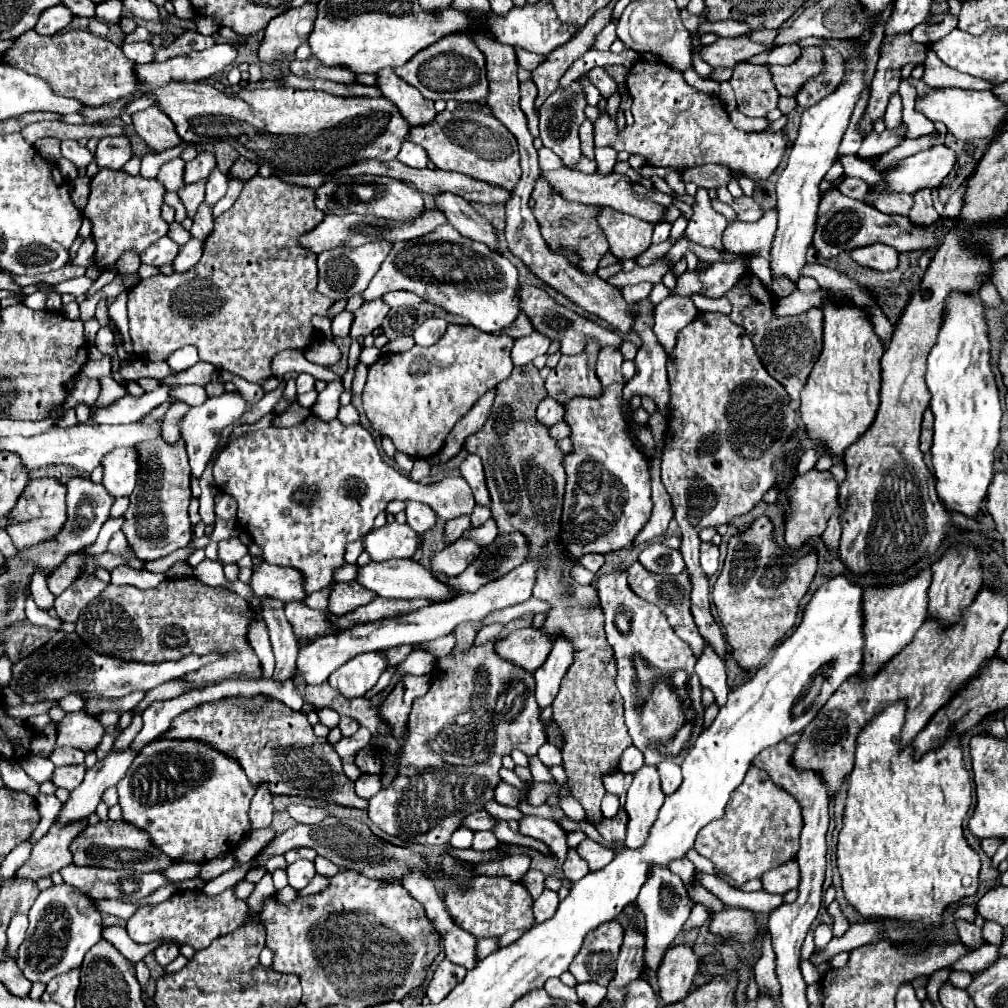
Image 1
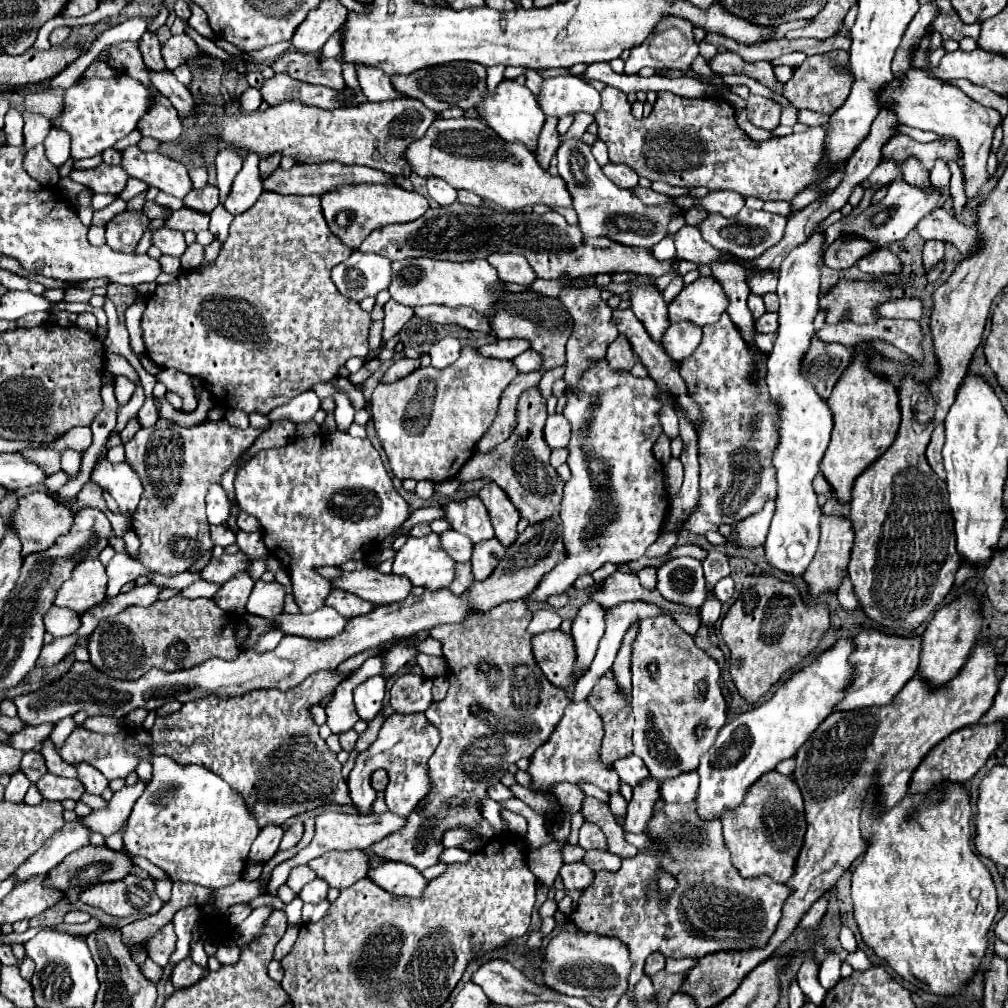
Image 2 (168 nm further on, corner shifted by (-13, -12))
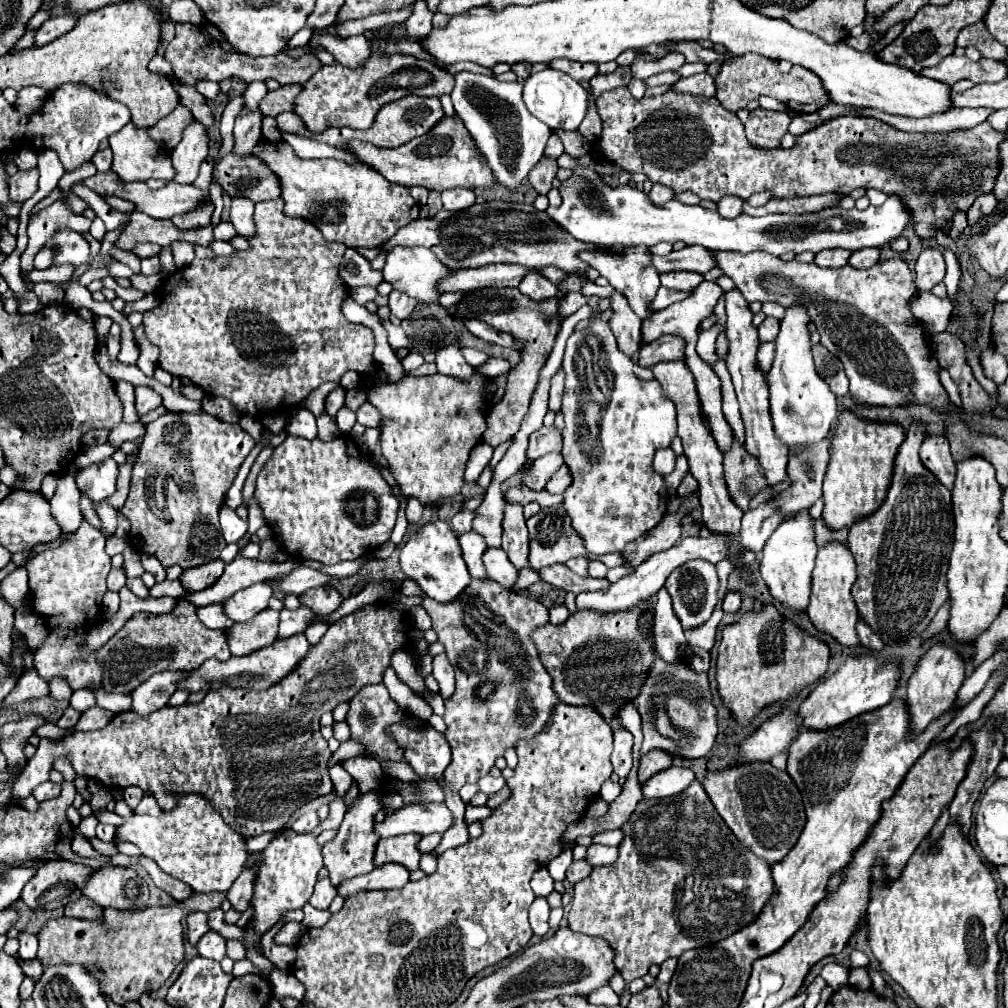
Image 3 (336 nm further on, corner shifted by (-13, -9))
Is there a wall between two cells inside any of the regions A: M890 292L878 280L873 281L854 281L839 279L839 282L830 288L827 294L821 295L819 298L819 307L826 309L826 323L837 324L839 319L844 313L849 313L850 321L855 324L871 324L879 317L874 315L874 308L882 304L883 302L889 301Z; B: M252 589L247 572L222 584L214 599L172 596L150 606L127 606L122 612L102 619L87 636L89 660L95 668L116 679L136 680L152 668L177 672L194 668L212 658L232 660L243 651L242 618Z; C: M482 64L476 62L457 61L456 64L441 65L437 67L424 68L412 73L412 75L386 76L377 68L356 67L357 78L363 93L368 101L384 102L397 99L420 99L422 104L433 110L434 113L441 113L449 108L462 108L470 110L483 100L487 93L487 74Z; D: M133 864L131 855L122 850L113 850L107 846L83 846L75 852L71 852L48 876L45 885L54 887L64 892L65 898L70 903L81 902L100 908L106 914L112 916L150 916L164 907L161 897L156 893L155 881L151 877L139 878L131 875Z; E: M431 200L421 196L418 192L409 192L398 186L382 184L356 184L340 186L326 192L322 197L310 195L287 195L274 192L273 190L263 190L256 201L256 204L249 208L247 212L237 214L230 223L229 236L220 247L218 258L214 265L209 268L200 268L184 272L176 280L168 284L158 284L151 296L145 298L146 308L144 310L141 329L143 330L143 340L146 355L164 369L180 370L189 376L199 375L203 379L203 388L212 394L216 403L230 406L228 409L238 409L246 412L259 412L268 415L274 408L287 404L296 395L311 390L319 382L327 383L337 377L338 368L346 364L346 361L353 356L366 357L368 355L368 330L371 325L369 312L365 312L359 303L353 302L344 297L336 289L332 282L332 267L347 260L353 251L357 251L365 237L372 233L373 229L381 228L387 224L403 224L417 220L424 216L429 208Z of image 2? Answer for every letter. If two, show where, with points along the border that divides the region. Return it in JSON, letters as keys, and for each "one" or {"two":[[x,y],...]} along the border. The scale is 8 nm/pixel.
{"A":"one","B":{"two":[[214,598],[224,610],[241,618]]},"C":{"two":[[391,77],[391,83],[400,92],[405,93],[409,97]]},"D":{"two":[[130,875],[119,879],[104,879],[101,882],[93,883],[78,895],[79,898]]},"E":{"two":[[320,197],[321,210],[327,227],[353,250]]}}

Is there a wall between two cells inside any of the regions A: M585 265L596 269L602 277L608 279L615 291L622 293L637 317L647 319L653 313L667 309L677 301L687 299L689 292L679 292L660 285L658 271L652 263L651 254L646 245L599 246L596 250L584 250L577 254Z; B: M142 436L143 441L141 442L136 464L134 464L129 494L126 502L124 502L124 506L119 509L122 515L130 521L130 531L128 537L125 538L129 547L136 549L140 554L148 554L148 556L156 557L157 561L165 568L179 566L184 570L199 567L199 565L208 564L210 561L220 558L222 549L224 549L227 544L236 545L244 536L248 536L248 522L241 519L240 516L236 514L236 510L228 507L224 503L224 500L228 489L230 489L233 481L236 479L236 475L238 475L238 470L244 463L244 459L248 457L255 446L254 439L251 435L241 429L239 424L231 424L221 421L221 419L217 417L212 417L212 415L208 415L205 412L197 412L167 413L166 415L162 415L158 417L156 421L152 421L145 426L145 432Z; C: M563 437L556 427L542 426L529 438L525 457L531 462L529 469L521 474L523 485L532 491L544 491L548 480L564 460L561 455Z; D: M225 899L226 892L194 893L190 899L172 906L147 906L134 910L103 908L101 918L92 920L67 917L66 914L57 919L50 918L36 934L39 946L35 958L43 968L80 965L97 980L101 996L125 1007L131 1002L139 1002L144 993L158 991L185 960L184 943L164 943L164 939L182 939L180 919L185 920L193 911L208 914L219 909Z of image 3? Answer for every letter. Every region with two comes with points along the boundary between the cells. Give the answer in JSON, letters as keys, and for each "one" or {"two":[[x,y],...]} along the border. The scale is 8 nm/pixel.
{"A":{"two":[[660,285],[648,303],[648,309],[651,312]]},"B":{"two":[[224,504],[219,509],[218,519],[220,535],[226,544]]},"C":{"two":[[560,452],[548,452],[531,462]]},"D":"one"}

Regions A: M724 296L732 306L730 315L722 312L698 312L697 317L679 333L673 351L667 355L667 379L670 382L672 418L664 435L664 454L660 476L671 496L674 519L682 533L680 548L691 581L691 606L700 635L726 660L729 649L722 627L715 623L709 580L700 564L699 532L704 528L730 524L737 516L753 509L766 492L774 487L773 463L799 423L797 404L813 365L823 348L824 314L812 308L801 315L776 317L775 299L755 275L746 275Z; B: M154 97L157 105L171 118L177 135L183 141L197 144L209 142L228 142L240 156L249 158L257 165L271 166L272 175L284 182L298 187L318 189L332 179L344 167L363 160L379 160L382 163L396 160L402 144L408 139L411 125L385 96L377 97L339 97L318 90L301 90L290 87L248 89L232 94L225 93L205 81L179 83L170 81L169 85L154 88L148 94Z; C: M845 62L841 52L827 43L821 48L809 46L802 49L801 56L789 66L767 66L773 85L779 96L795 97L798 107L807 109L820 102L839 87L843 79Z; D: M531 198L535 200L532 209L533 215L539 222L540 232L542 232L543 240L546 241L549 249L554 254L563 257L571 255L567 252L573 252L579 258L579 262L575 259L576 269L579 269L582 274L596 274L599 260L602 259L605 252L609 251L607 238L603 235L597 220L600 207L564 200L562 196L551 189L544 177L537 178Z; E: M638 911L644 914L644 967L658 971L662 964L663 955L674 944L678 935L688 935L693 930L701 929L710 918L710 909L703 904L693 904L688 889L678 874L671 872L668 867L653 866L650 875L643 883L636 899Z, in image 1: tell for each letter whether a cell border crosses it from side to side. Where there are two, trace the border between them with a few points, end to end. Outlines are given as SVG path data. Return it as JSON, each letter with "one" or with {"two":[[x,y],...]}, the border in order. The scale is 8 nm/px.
{"A":{"two":[[729,315],[728,317],[748,336],[764,369],[796,404]]},"B":"one","C":{"two":[[822,49],[821,71],[809,79],[796,92],[795,96]]},"D":"one","E":{"two":[[693,904],[689,915],[681,926],[680,934]]}}

